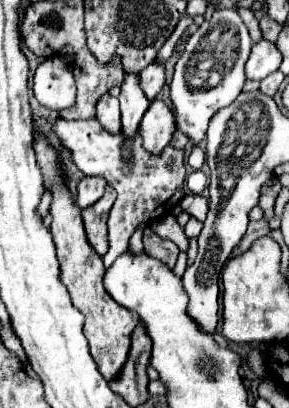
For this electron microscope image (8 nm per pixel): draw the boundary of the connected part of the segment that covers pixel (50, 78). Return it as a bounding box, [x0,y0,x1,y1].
[34,56,76,110]

